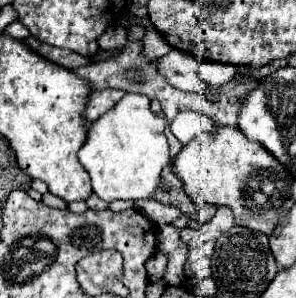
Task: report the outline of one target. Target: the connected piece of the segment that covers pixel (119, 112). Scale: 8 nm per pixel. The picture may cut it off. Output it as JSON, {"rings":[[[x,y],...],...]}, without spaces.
{"rings":[[[127,93],[107,114],[89,128],[87,142],[79,150],[79,162],[91,174],[93,192],[105,200],[153,198],[163,184],[163,170],[169,166],[169,144],[165,138],[167,116],[155,114],[146,95]]]}

